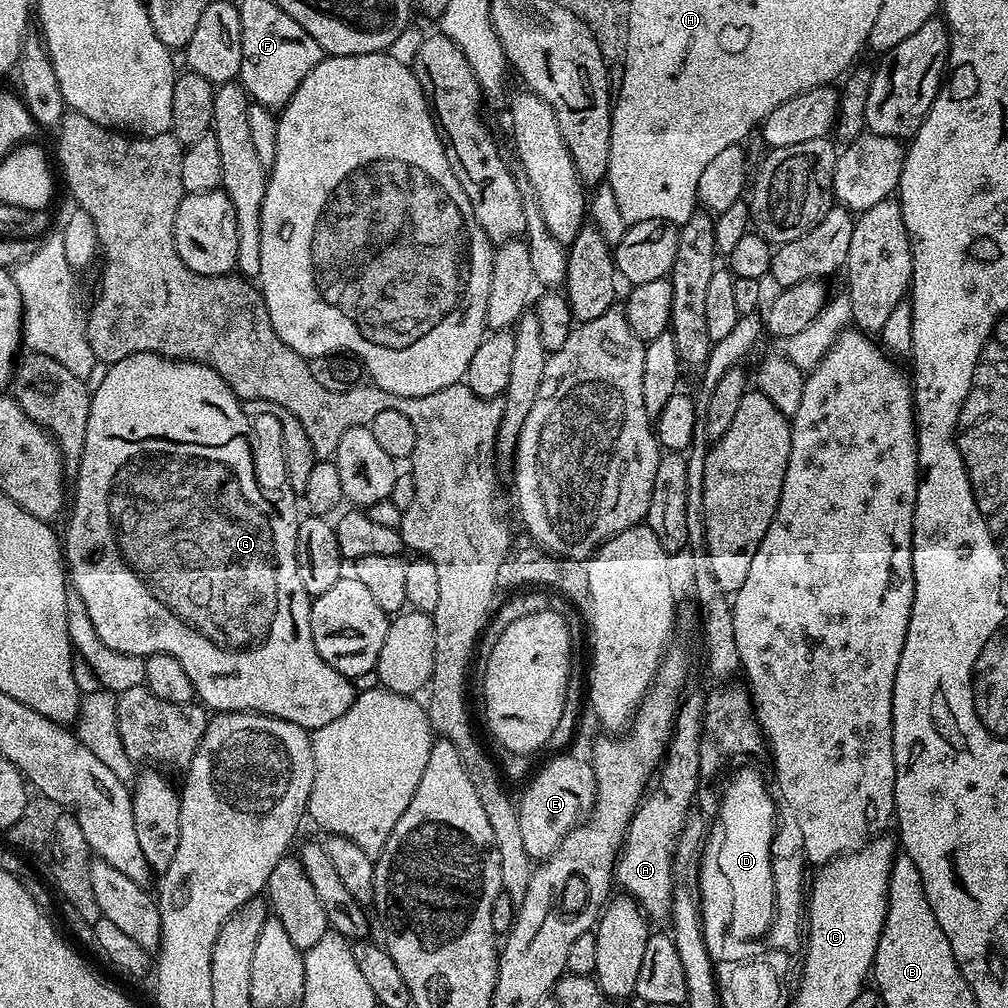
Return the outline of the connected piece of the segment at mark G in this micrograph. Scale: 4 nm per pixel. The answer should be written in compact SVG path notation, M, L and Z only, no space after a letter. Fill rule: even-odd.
M139 352L130 354L118 362L107 365L104 377L100 380L100 385L94 388L91 393L92 405L90 406L90 418L86 422L86 446L82 450L80 459L80 469L74 473L76 480L76 497L71 497L70 512L72 508L72 517L68 520L68 529L62 532L62 551L64 562L69 570L71 580L71 591L76 592L86 602L86 612L90 614L90 622L94 622L94 630L98 630L98 638L110 646L110 650L118 650L127 656L149 657L154 654L170 654L182 662L182 670L186 670L190 682L196 691L195 699L203 704L205 708L213 713L222 712L261 712L274 718L282 718L286 722L294 722L298 726L315 730L326 726L326 722L334 722L334 718L342 718L346 710L356 700L357 689L352 688L353 681L347 676L343 676L334 666L325 662L318 650L314 646L314 638L310 634L310 610L312 609L312 600L309 597L306 586L302 586L302 578L298 575L298 558L296 557L296 539L298 538L298 526L300 525L301 513L296 513L296 500L298 504L297 493L287 487L283 479L272 481L268 480L263 484L260 476L256 473L256 456L252 453L252 424L253 421L244 413L243 403L232 393L232 387L224 381L223 378L214 371L208 364L199 364L197 360L171 360L168 356L150 354L149 352Z

